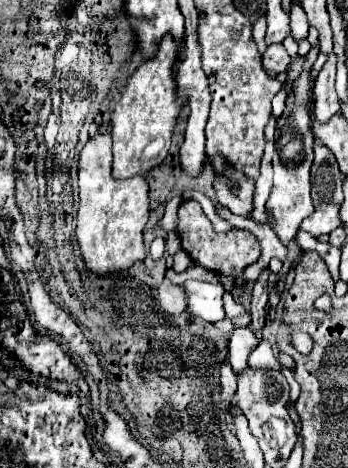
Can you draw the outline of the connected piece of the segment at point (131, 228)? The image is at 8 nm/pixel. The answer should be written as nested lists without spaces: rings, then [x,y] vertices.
[[[111,128],[97,130],[79,154],[79,214],[77,238],[89,270],[107,274],[127,270],[147,256],[143,244],[143,228],[149,220],[149,184],[145,176],[115,180],[111,176]]]

